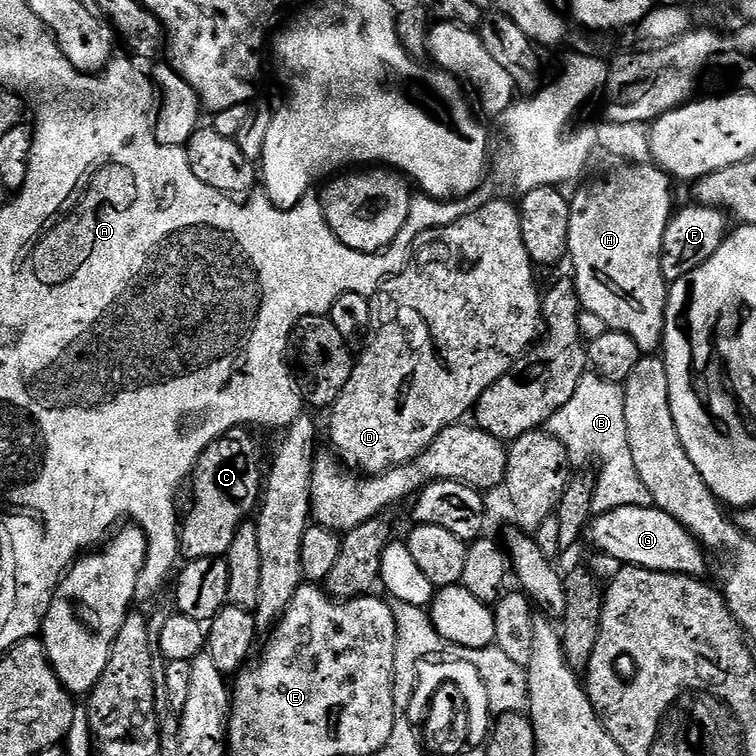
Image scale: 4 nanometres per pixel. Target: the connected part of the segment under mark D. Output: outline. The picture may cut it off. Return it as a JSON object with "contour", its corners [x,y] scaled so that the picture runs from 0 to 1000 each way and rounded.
{"contour":[[[652,262],[636,269],[635,274],[620,279],[598,296],[587,302],[565,302],[550,316],[548,337],[533,360],[520,365],[507,377],[505,390],[496,403],[495,433],[491,435],[492,451],[481,460],[481,467],[470,472],[463,505],[452,516],[452,521],[437,541],[439,552],[434,556],[434,577],[444,591],[443,602],[454,612],[468,619],[472,626],[483,631],[500,630],[504,624],[512,624],[515,619],[530,619],[533,614],[541,614],[548,606],[553,606],[571,589],[574,579],[585,574],[587,566],[595,566],[599,561],[607,561],[615,554],[614,549],[628,541],[632,526],[659,505],[675,491],[683,478],[716,448],[721,438],[720,399],[717,381],[709,377],[710,356],[704,348],[701,336],[696,331],[696,320],[690,320],[690,299],[688,298],[688,278],[681,269],[672,265]]]}

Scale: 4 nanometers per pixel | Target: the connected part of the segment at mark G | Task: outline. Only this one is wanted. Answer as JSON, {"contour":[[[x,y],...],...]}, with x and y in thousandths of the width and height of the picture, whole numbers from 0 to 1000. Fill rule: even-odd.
{"contour":[[[817,669],[806,677],[784,681],[775,714],[796,734],[816,741],[820,749],[853,751],[861,757],[894,757],[898,762],[917,765],[933,761],[931,721],[918,713],[913,701],[897,690],[897,685],[866,669]]]}

